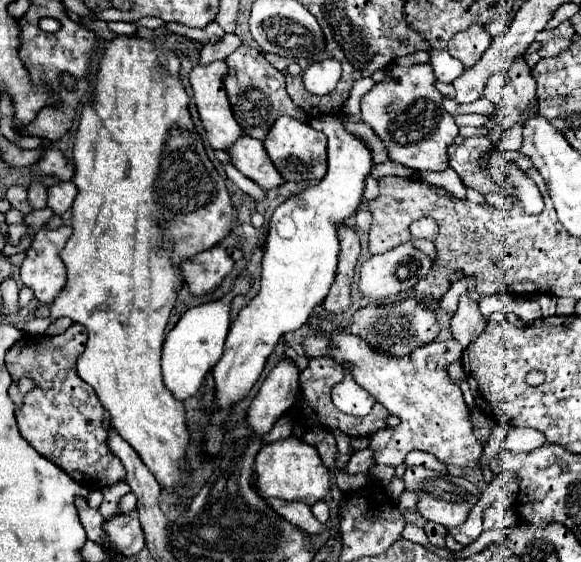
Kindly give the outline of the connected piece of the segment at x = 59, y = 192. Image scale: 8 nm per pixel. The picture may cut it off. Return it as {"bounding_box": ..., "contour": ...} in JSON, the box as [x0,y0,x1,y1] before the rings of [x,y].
{"bounding_box":[48,180,78,216],"contour":[[[64,180],[64,182],[56,182],[54,186],[48,188],[48,206],[58,214],[62,216],[74,202],[78,190],[74,186],[74,182],[70,180]]]}

